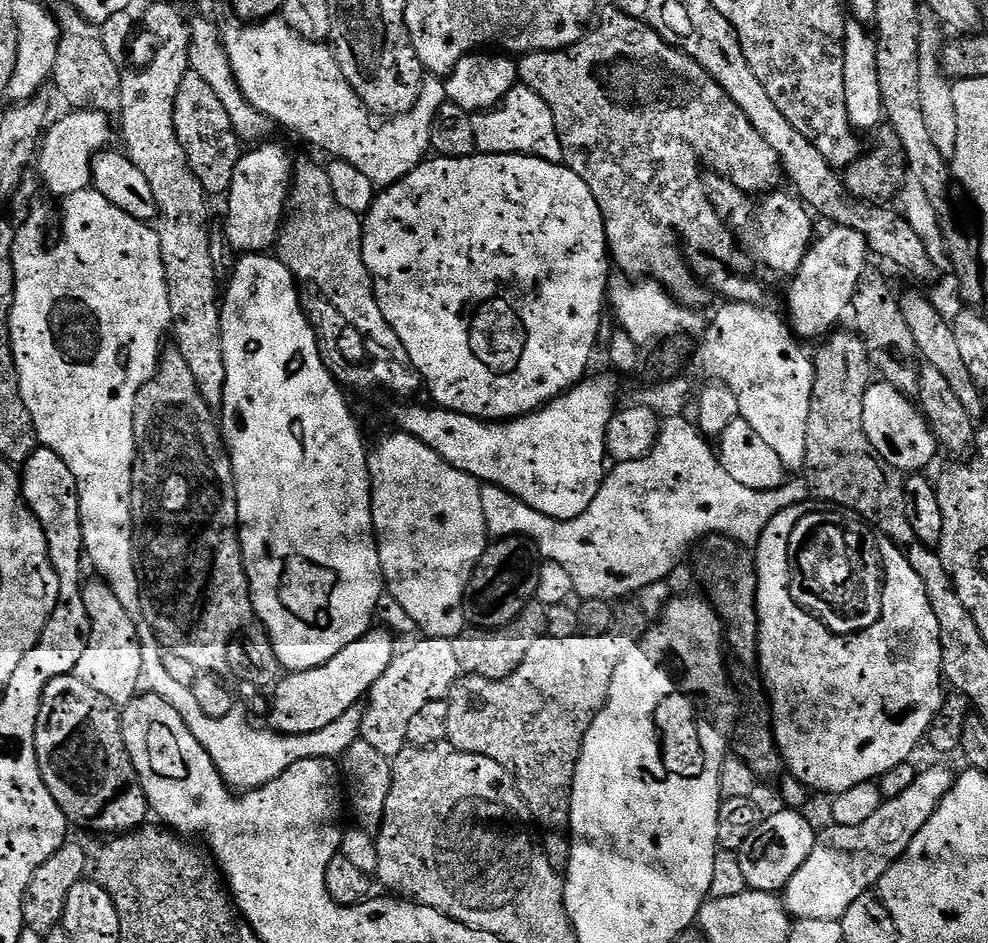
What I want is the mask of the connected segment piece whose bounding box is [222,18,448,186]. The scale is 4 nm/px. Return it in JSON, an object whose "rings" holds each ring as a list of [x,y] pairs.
{"rings":[[[273,18],[270,20],[262,20],[259,22],[248,22],[236,24],[223,25],[222,28],[222,43],[226,54],[230,58],[230,66],[236,75],[238,86],[242,90],[242,94],[250,102],[250,106],[254,106],[254,110],[258,110],[262,114],[266,114],[266,118],[270,118],[273,125],[284,128],[289,128],[292,132],[297,132],[304,140],[309,140],[316,148],[321,148],[324,152],[329,152],[329,157],[332,160],[341,160],[342,162],[350,162],[350,166],[362,170],[362,174],[366,174],[366,178],[370,178],[370,182],[377,186],[391,186],[397,184],[398,181],[403,180],[408,176],[418,165],[423,164],[426,157],[429,155],[432,146],[432,127],[436,121],[436,116],[440,112],[440,108],[446,103],[448,98],[448,90],[445,81],[439,76],[429,75],[424,82],[424,90],[420,100],[412,107],[411,112],[405,113],[403,116],[397,117],[391,121],[392,128],[375,128],[374,117],[368,111],[368,107],[362,102],[362,98],[350,86],[350,82],[346,82],[346,78],[342,74],[342,70],[338,66],[333,49],[327,43],[317,42],[314,40],[303,40],[293,28],[284,21],[283,18]]]}

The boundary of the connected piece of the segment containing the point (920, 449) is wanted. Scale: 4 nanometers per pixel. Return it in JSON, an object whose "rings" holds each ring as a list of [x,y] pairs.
{"rings":[[[873,382],[864,399],[864,429],[874,450],[902,474],[920,474],[936,456],[938,441],[927,416],[909,397],[883,382]]]}

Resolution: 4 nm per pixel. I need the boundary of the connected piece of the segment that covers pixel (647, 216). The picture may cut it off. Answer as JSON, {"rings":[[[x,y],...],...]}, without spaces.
{"rings":[[[631,18],[621,19],[621,24],[604,24],[597,32],[589,31],[579,44],[571,44],[569,48],[560,48],[557,52],[530,52],[521,55],[518,60],[518,80],[521,85],[534,91],[553,111],[557,124],[557,132],[560,135],[561,148],[564,151],[563,163],[586,186],[590,186],[590,194],[594,194],[594,202],[598,202],[598,210],[604,219],[604,233],[608,239],[608,250],[611,259],[621,268],[623,275],[628,278],[651,278],[655,283],[664,285],[668,293],[680,304],[688,308],[704,310],[708,304],[710,292],[698,279],[695,271],[684,261],[680,253],[680,236],[692,248],[697,248],[697,253],[707,254],[721,262],[729,262],[736,256],[737,245],[734,243],[733,233],[729,225],[725,223],[715,204],[710,199],[709,189],[704,189],[700,181],[700,164],[713,168],[727,183],[740,189],[745,194],[760,192],[768,194],[781,187],[780,179],[785,179],[785,171],[781,167],[780,156],[771,148],[770,143],[751,124],[750,119],[742,112],[738,105],[731,100],[727,91],[719,85],[710,73],[706,71],[694,58],[672,47],[659,36],[654,29]]]}

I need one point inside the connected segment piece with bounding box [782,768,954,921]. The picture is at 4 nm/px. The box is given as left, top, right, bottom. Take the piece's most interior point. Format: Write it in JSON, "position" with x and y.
{"position":[847,862]}

